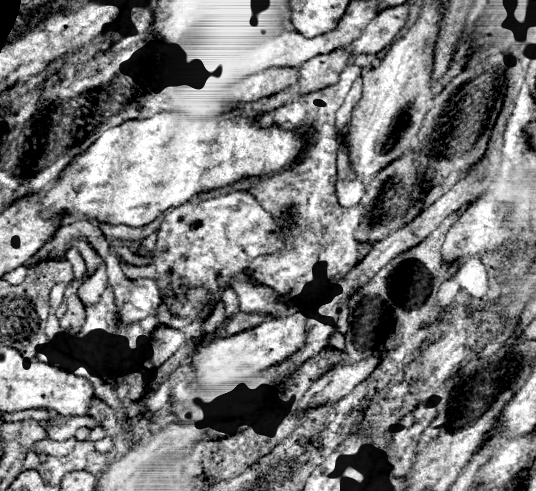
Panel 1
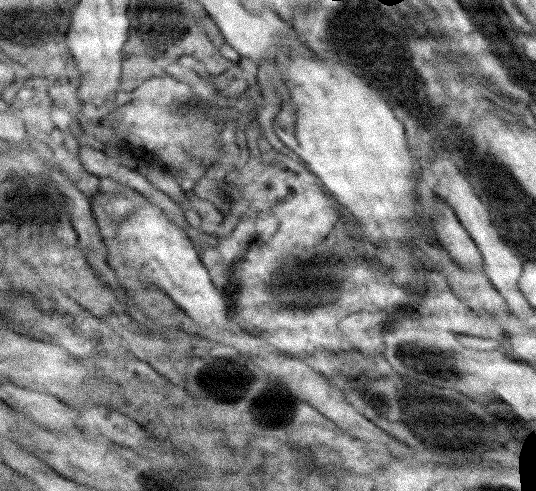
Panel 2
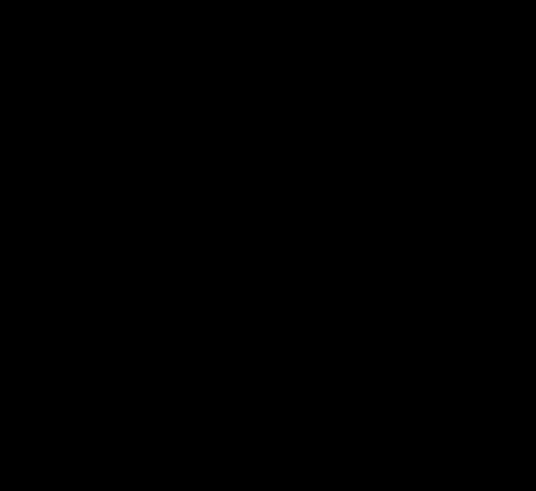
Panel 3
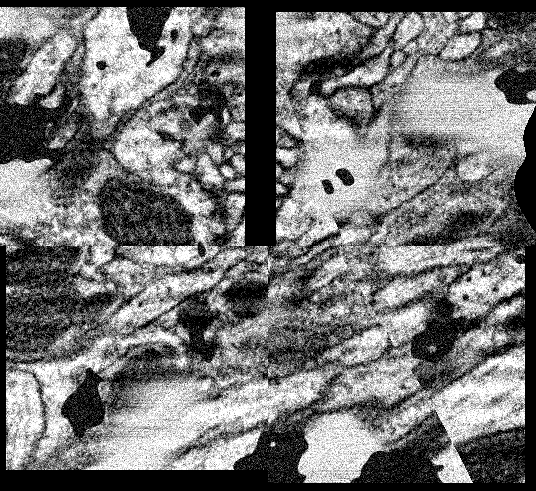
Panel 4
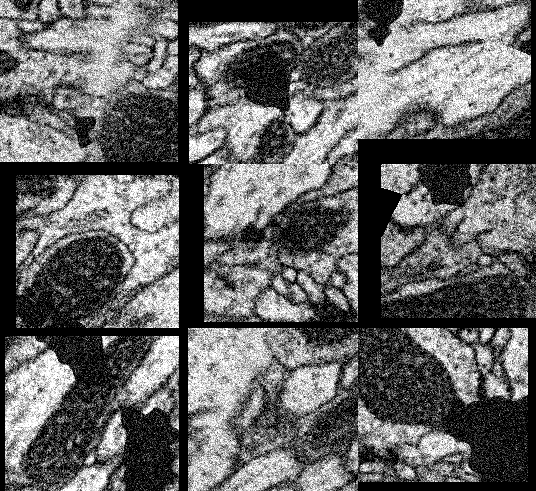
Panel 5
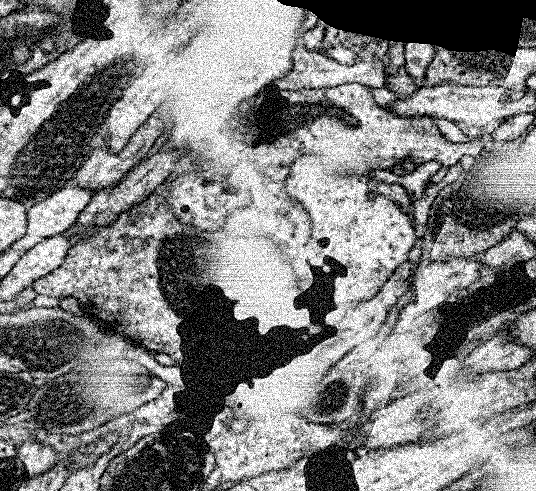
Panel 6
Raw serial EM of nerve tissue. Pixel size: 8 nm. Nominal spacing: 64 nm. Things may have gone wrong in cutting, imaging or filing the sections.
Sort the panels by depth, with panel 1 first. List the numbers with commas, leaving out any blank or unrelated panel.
1, 2, 4, 6, 5

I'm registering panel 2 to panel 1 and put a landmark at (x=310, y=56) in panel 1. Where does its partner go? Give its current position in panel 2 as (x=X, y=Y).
(x=503, y=293)

